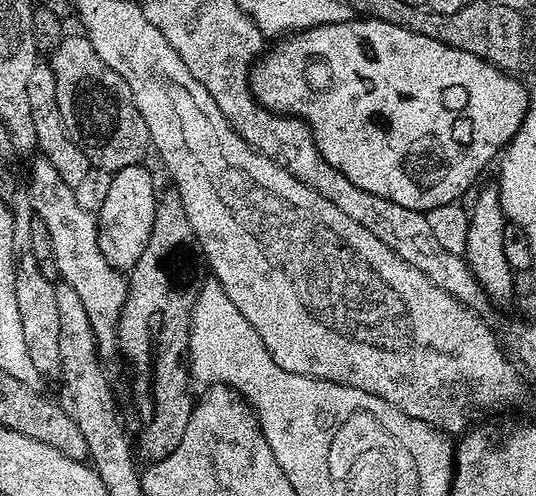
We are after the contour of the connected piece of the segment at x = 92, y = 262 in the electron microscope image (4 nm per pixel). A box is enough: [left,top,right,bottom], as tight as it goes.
[28,158,128,358]

